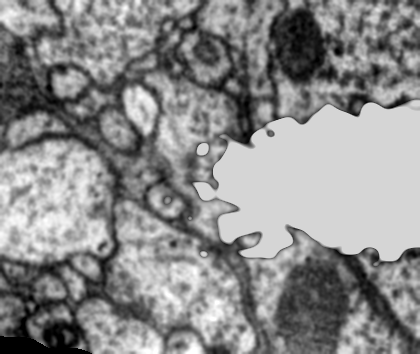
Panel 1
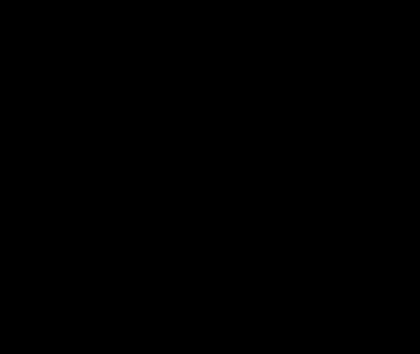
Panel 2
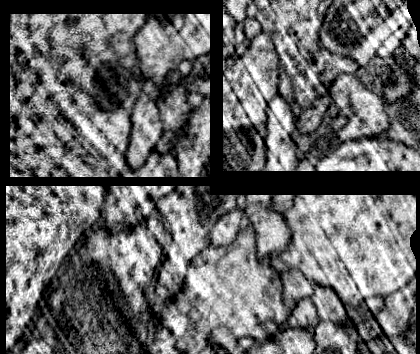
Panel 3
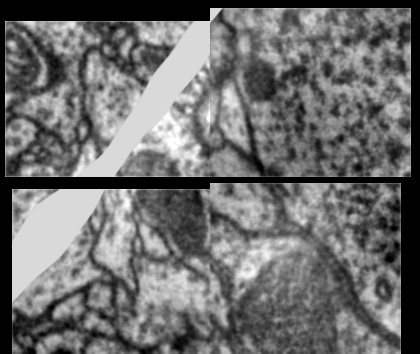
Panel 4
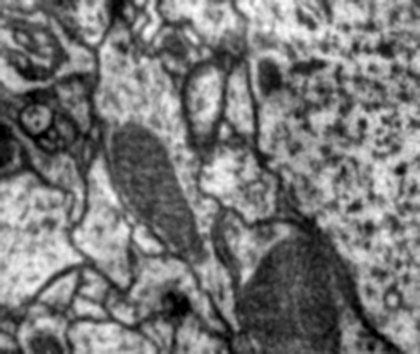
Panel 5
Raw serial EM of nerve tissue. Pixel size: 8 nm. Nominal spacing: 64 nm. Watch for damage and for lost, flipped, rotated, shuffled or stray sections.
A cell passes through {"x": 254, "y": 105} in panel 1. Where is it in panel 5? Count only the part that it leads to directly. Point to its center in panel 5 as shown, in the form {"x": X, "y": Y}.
{"x": 240, "y": 112}

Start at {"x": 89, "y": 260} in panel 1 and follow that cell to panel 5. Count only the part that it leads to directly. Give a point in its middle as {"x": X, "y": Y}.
{"x": 93, "y": 287}

